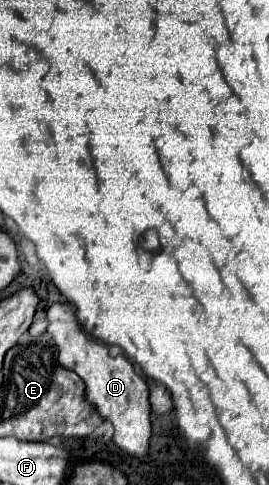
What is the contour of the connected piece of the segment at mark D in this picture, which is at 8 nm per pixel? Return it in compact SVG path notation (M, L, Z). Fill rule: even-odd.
M53 304L47 310L49 328L47 332L53 336L59 348L59 362L79 374L87 386L87 400L95 406L95 410L105 418L111 420L115 426L113 442L131 456L145 456L151 438L151 422L149 422L149 390L147 382L135 374L133 364L123 356L111 356L105 344L99 344L87 338L81 332L81 326L75 318L75 312L67 304Z

